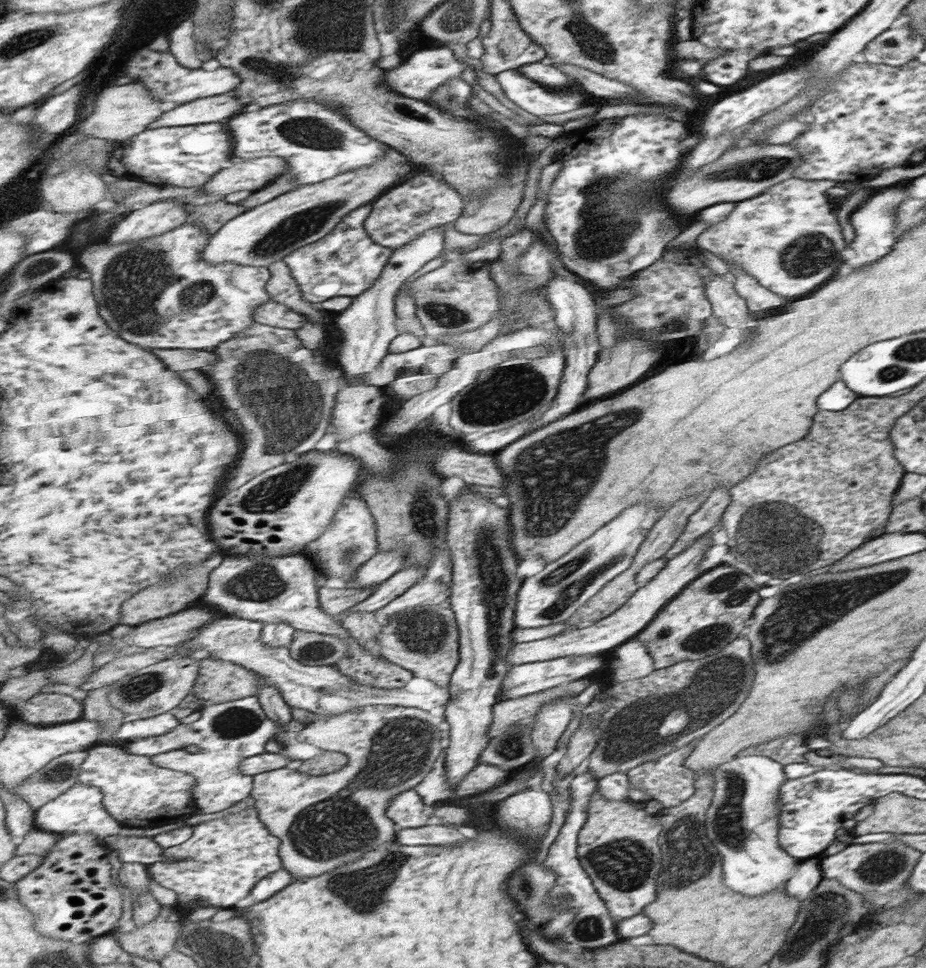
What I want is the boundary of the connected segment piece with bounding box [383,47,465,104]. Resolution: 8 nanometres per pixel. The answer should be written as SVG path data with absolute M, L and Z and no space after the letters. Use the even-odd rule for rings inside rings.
M448 47L437 48L437 50L421 50L421 52L407 54L397 68L387 70L383 82L399 94L431 104L430 98L434 90L455 78L461 78L463 70L465 70L465 66L457 60L455 54Z

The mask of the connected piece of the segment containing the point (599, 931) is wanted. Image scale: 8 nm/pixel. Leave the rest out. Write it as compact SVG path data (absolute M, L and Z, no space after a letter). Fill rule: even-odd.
M584 771L569 779L566 783L570 789L570 805L566 820L560 829L556 839L549 847L548 855L544 861L546 867L554 870L558 874L556 888L549 893L547 904L555 910L555 918L560 919L563 913L573 913L573 919L569 926L566 926L565 934L571 944L584 949L601 948L621 940L620 936L614 929L614 923L611 921L610 914L605 908L603 902L598 898L596 891L593 889L591 879L581 868L578 858L576 857L577 835L587 813L585 812L588 796L591 791L597 790L610 801L628 800L627 790L629 782L626 773L616 772L602 776L595 781L591 771Z

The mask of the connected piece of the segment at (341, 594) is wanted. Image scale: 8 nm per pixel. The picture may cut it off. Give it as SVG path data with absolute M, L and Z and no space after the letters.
M323 587L320 589L320 603L330 615L339 616L360 602L367 600L377 588L369 589L344 588L331 589Z

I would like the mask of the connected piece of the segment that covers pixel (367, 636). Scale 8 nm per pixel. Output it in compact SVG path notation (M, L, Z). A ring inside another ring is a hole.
M373 611L347 613L342 620L342 624L367 650L370 650L377 656L383 657L381 654L381 645L376 640L383 624L376 613Z

